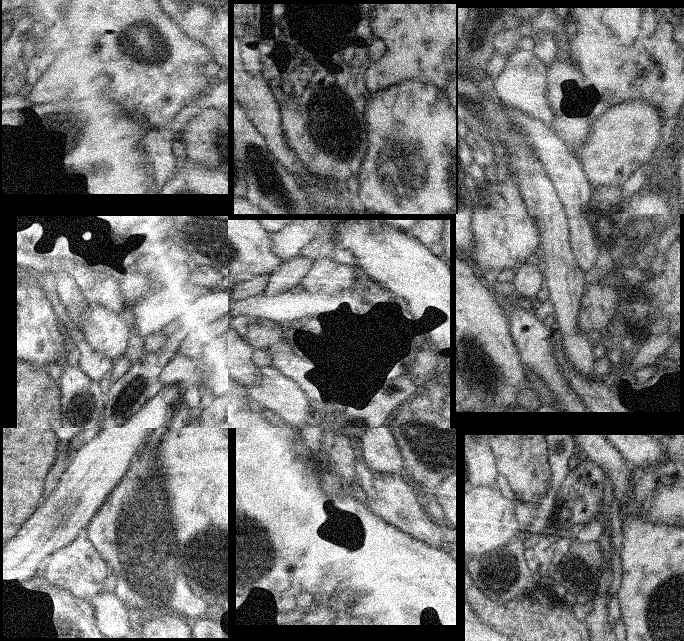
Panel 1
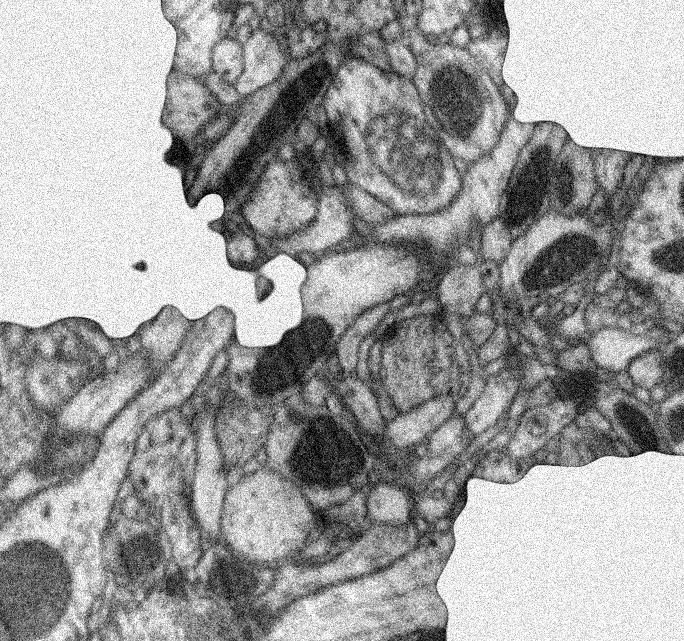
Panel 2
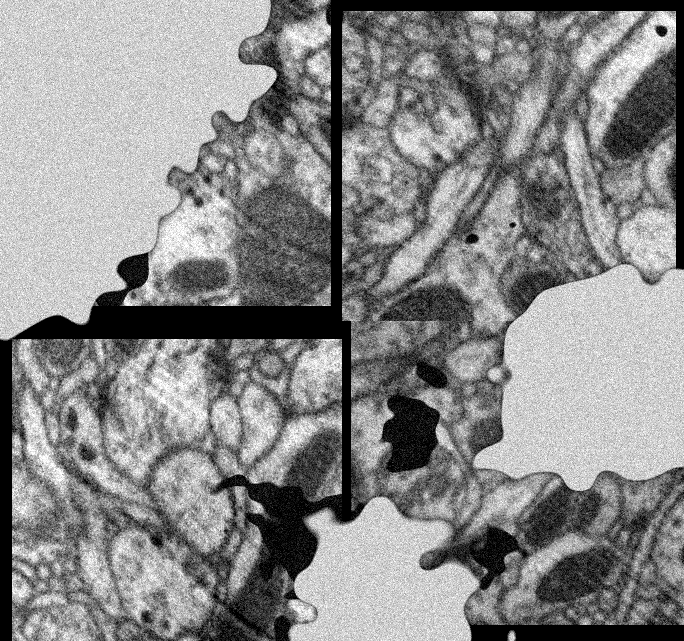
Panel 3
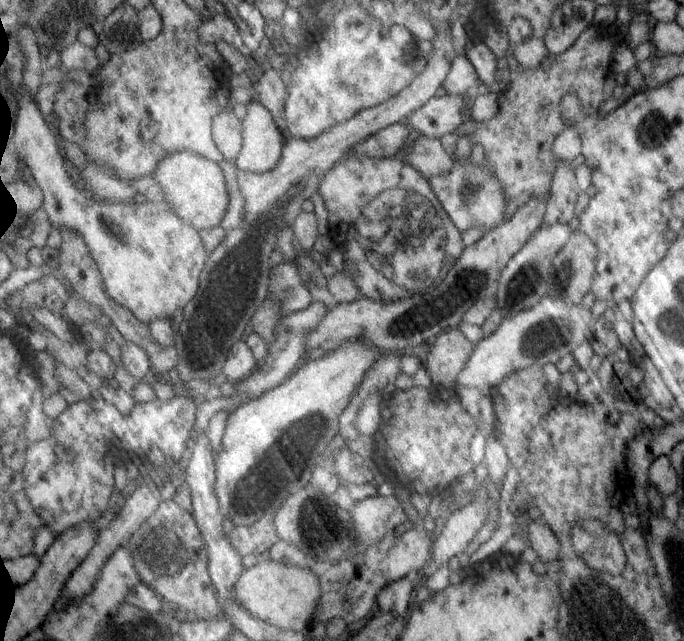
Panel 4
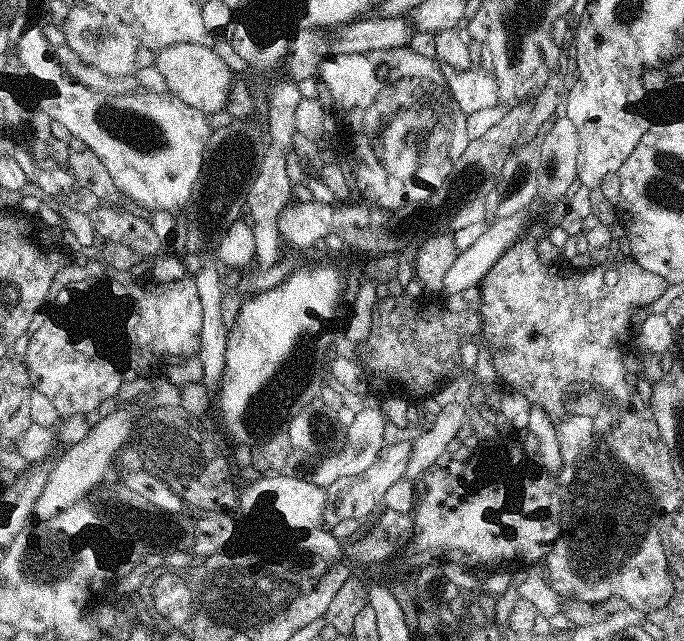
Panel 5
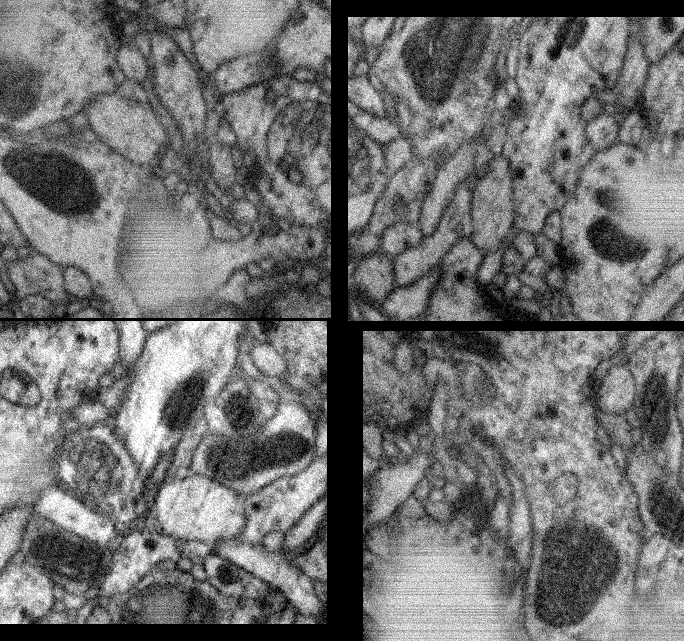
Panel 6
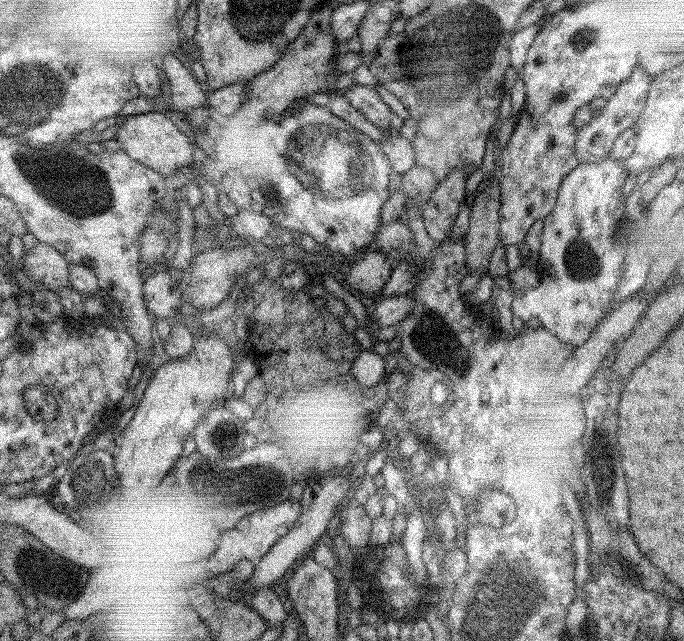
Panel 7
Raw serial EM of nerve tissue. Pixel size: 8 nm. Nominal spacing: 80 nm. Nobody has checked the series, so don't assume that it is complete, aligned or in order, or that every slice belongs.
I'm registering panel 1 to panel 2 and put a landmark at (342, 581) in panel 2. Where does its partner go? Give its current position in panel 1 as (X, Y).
(426, 541)

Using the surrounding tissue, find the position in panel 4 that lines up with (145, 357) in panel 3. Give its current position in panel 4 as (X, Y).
(144, 56)

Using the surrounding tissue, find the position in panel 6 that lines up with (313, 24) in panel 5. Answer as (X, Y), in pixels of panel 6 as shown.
(212, 60)

